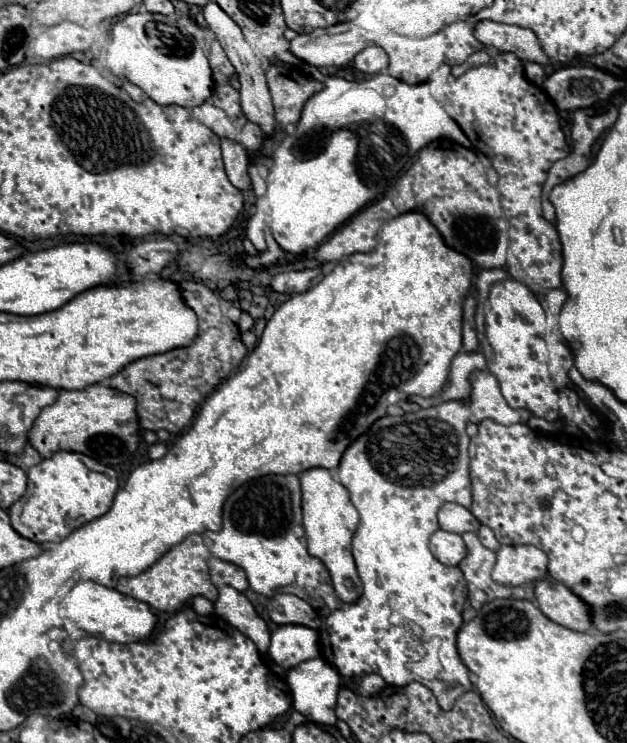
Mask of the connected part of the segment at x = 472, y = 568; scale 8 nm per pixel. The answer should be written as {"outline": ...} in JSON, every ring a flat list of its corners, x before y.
{"outline":[[464,533,462,535,468,555,462,559,460,569,464,573,464,579,468,583,468,591,482,589,488,593,488,599,502,599,504,597,504,587,494,583,490,573,496,563,496,553,486,549,476,533]]}

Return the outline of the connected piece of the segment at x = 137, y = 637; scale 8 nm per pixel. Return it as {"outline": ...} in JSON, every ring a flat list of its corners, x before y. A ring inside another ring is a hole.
{"outline":[[78,581,74,589,70,589,58,603,60,617,70,619,76,627,88,631,90,635,116,641,116,643,136,643,146,639,154,625,156,617,152,615,150,607,138,599,132,599,128,595,122,595,116,589,104,587,96,581]]}

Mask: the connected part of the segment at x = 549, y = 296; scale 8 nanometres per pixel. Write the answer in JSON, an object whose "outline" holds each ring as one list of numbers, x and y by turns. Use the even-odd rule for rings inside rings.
{"outline":[[562,289,556,291,546,291,546,301,548,301,548,309,550,311,560,311,560,307,566,301,566,293]]}

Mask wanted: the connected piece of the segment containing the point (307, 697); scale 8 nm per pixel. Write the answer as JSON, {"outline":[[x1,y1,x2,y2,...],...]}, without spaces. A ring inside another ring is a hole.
{"outline":[[308,659,302,661,300,665,288,669,286,673,286,681,292,689,292,699,294,699,294,709,300,711,304,717,308,717,314,723,322,723,322,725,336,725,336,715,334,715,334,707,337,704,338,689,340,689,341,679,340,673,336,671,334,665,330,665,326,659]]}

